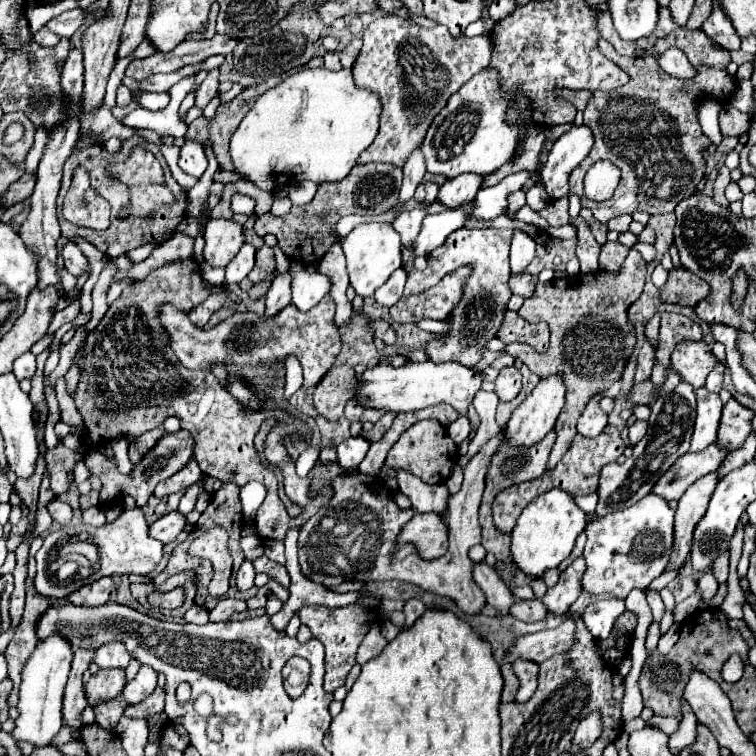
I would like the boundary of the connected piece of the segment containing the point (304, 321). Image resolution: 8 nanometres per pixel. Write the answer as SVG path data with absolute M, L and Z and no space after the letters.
M325 295L313 309L305 313L293 305L277 313L273 319L257 317L255 313L235 313L233 317L219 323L217 327L205 331L205 329L197 329L189 321L187 313L179 311L175 305L165 303L159 307L159 323L169 337L169 345L173 353L187 369L211 371L215 363L229 363L237 369L245 369L245 365L271 367L273 363L283 363L285 357L293 353L297 355L305 371L303 387L307 389L315 387L321 381L321 377L329 371L337 353L341 351L339 329L333 323L333 315L335 315L335 301L331 295Z

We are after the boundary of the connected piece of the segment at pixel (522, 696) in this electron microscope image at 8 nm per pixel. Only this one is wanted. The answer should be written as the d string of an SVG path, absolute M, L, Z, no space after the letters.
M513 663L513 671L519 679L519 691L515 695L515 703L525 703L537 689L537 671L535 663Z

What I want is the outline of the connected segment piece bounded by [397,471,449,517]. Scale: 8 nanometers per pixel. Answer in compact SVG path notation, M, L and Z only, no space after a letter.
M397 471L397 485L401 493L405 493L411 499L415 511L419 513L433 511L441 517L447 515L449 491L445 485L427 485L407 471Z

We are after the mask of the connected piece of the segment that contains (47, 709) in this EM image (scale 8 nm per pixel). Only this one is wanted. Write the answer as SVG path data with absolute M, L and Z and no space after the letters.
M51 635L51 639L45 639L37 643L31 659L27 661L23 669L23 683L19 689L19 719L15 721L13 737L17 741L25 739L35 743L35 747L45 747L51 743L51 739L59 733L63 727L61 719L61 703L63 703L63 689L67 683L67 675L73 661L73 649L61 635Z

